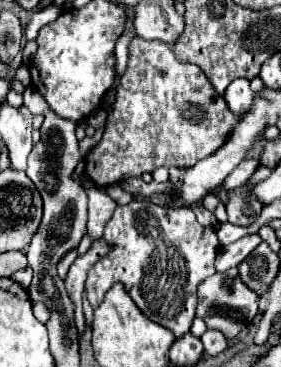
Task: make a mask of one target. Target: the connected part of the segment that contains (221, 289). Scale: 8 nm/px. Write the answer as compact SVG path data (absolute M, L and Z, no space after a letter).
M229 268L227 272L215 272L207 280L203 280L197 286L197 298L199 300L195 316L205 320L207 328L223 332L227 340L237 338L247 326L251 326L253 318L259 314L259 296L239 280L237 268Z

